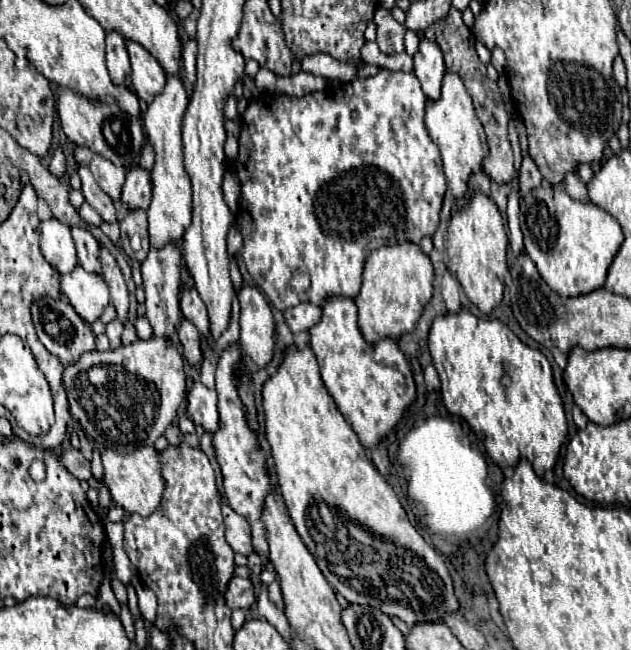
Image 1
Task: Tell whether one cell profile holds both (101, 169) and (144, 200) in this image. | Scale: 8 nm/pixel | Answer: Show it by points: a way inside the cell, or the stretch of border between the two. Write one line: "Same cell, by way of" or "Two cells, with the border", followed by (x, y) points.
Two cells, with the border (120, 205), (122, 187), (124, 186), (128, 169)

